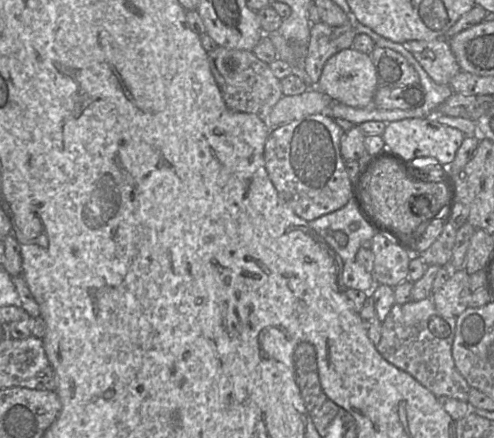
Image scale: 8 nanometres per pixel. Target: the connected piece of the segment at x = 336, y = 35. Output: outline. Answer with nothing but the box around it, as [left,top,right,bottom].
[304,21,355,87]

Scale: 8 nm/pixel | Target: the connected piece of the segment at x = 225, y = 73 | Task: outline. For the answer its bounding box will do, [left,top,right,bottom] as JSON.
[207,46,283,122]

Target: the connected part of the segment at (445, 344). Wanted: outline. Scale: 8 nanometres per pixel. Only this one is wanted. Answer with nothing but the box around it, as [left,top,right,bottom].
[375,297,471,402]

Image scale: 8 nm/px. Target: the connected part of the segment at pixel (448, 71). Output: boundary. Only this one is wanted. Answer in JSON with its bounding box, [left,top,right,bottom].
[403,39,461,84]

